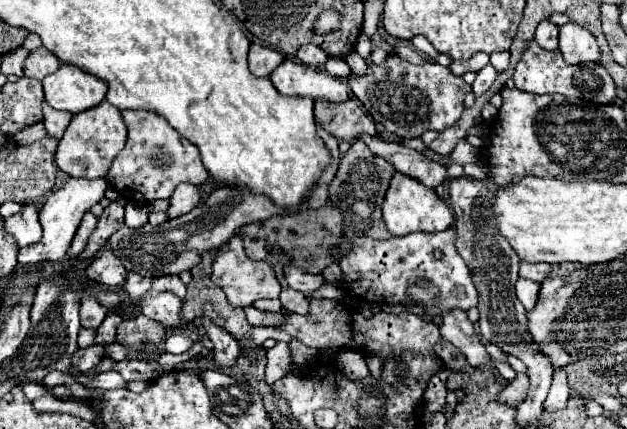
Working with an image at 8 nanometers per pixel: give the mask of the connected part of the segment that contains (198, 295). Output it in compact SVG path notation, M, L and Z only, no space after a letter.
M213 249L213 251L209 251L209 253L203 253L201 263L191 269L193 279L191 279L191 283L187 285L187 301L185 301L185 305L183 305L183 319L185 319L185 321L193 321L193 319L197 319L197 317L209 317L215 325L219 325L219 327L223 327L225 331L229 331L229 333L233 335L233 339L239 339L239 345L241 345L241 349L243 349L243 355L245 355L249 361L257 363L257 359L261 357L261 349L249 345L249 341L251 341L251 325L249 325L249 321L245 319L243 309L231 307L231 303L227 303L227 297L225 297L223 289L219 289L219 287L211 281L211 265L213 265L213 261L215 261L215 257L217 257L217 251L219 251L219 249Z

